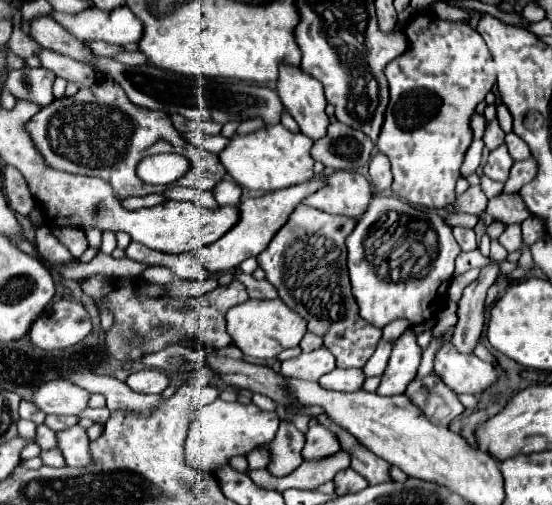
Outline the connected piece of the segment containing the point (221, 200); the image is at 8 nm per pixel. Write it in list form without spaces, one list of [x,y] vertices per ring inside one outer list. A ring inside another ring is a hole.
[[[222,180],[222,184],[218,188],[214,188],[214,196],[220,206],[232,206],[232,204],[238,206],[242,188],[238,184],[234,184],[232,180]]]

